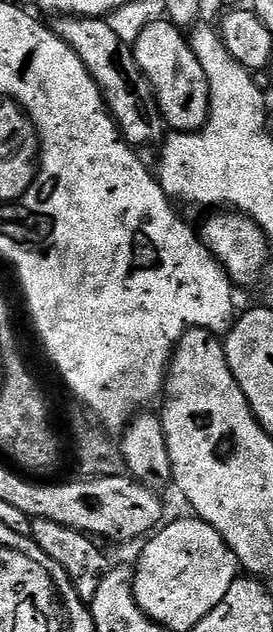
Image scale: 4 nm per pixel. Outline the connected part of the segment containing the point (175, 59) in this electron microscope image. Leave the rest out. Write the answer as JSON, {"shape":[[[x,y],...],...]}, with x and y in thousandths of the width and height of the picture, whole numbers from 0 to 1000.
{"shape":[[[593,28],[538,40],[480,74],[495,98],[560,142],[560,157],[608,198],[637,210],[733,207],[766,190],[762,130],[681,52]]]}

